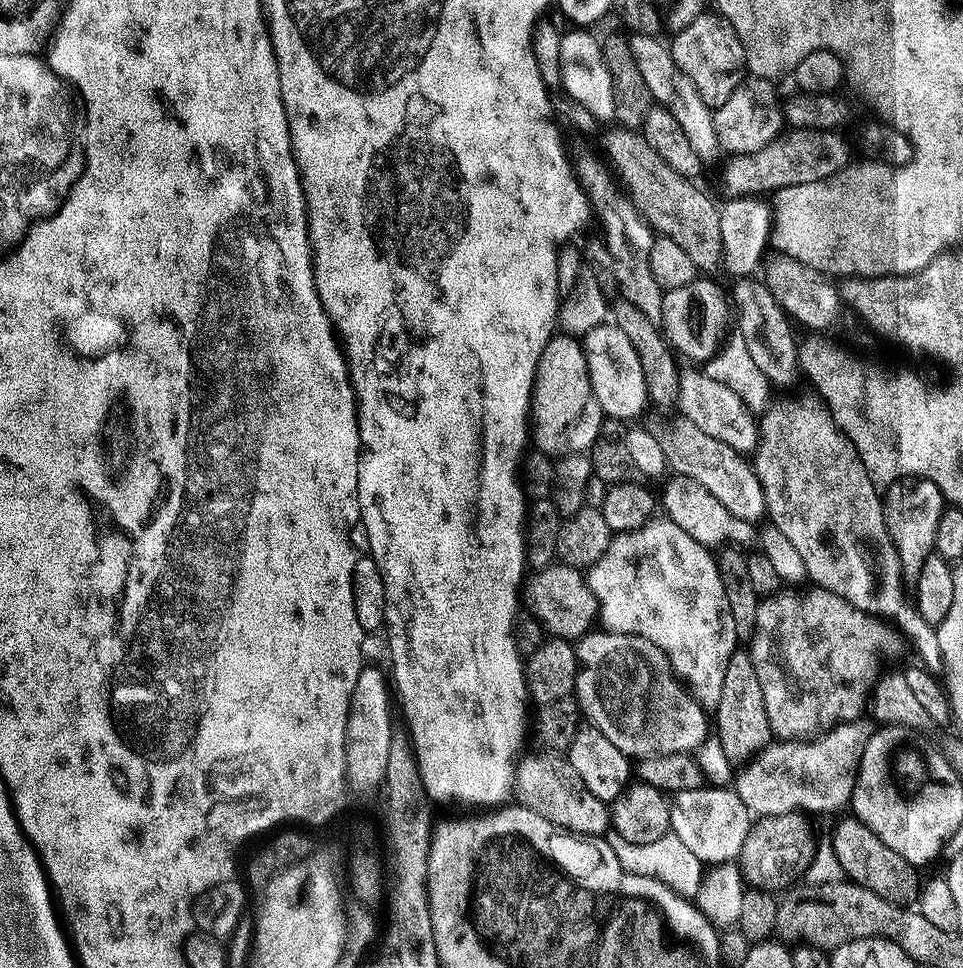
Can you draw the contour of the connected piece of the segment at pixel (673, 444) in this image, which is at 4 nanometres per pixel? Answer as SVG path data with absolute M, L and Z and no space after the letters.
M681 423L680 432L676 433L672 441L667 441L668 468L677 476L689 476L698 482L718 500L734 518L740 518L747 524L755 525L756 520L764 520L766 509L764 507L764 491L757 479L755 471L743 460L739 453L725 444L720 444L710 434L702 434L702 430L693 424Z

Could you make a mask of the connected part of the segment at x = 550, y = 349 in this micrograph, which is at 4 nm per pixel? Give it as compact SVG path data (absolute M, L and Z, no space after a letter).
M553 335L546 350L542 350L532 387L530 436L535 447L553 458L568 456L571 452L587 453L605 419L590 386L583 343L574 336Z

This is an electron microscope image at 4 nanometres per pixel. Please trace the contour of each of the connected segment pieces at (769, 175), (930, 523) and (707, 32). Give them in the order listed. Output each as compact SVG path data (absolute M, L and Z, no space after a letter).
M793 128L785 131L767 148L751 156L732 156L724 168L727 195L774 194L780 188L809 184L830 178L853 163L852 148L839 131L813 131L811 128Z
M901 478L889 484L882 496L886 530L896 547L900 559L900 570L905 581L915 582L922 562L933 553L936 547L938 518L942 518L946 501L944 493L933 480L923 478Z
M703 12L694 18L694 22L690 22L690 26L686 26L686 30L675 33L671 39L670 51L678 70L689 79L702 102L711 110L722 106L722 102L726 102L726 98L730 98L730 94L734 94L734 90L745 83L748 59L744 47L734 26L719 12Z

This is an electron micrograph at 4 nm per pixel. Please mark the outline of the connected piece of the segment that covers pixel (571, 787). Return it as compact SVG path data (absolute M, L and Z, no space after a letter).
M543 754L544 756L530 756L517 765L516 787L514 796L517 803L524 808L528 808L534 814L546 818L554 827L565 832L585 838L600 838L609 831L610 828L610 808L605 801L594 798L586 786L582 786L582 778L574 774L574 766L568 764L567 759L560 754Z

